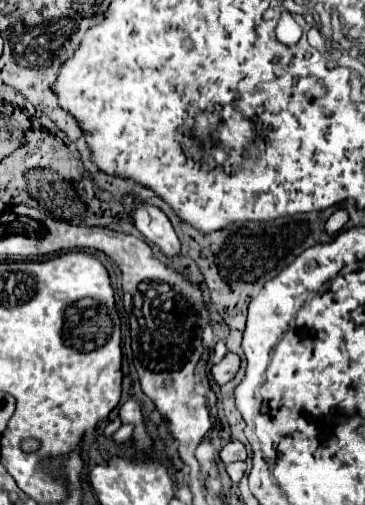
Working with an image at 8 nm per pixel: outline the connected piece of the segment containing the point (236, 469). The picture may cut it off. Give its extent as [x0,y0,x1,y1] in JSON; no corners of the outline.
[227,462,247,484]

